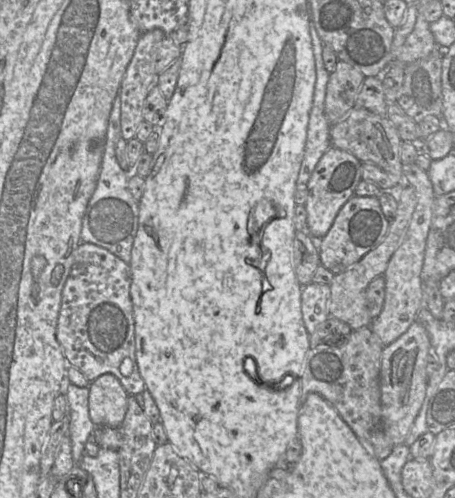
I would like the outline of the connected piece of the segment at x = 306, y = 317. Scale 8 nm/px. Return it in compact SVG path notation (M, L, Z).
M311 282L302 287L302 317L308 334L313 333L317 326L330 316L330 296L329 284Z

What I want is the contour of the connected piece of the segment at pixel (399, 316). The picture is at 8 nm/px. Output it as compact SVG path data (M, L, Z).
M416 163L403 164L403 181L412 186L417 194L417 205L412 215L408 231L398 249L392 255L385 277L385 300L381 313L373 319L370 328L380 338L384 346L392 343L405 333L417 320L420 309L424 306L423 282L421 272L424 262L427 237L432 223L436 194L428 172Z

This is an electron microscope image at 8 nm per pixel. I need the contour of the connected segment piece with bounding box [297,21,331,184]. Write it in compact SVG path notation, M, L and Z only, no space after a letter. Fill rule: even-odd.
M312 21L310 22L309 29L315 59L316 82L313 104L309 115L304 156L297 179L297 182L304 184L308 183L320 158L331 147L329 134L331 125L324 111L326 88L330 73L325 68L323 62L324 44Z

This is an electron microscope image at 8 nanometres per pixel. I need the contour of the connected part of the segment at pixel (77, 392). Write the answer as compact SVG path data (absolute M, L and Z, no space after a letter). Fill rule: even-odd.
M72 383L64 385L62 393L68 401L68 411L70 415L69 437L72 446L72 456L76 463L79 463L85 446L92 440L92 434L97 426L92 422L89 415L89 388L78 387Z

